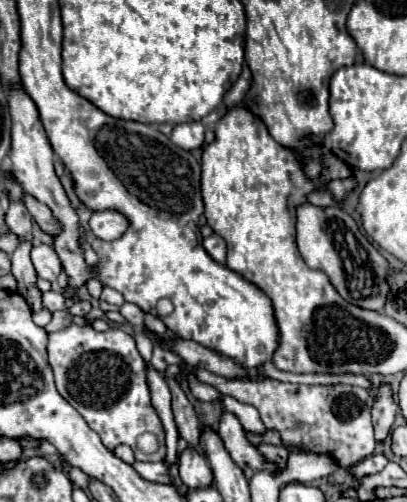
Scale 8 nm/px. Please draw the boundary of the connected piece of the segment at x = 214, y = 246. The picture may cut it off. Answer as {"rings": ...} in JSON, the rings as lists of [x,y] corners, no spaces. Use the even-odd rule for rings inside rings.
{"rings":[[[209,235],[209,237],[205,237],[203,239],[203,247],[207,249],[207,253],[215,259],[215,261],[219,261],[219,263],[225,263],[225,255],[227,255],[227,245],[225,245],[225,241],[223,241],[223,237],[219,237],[219,235]]]}

